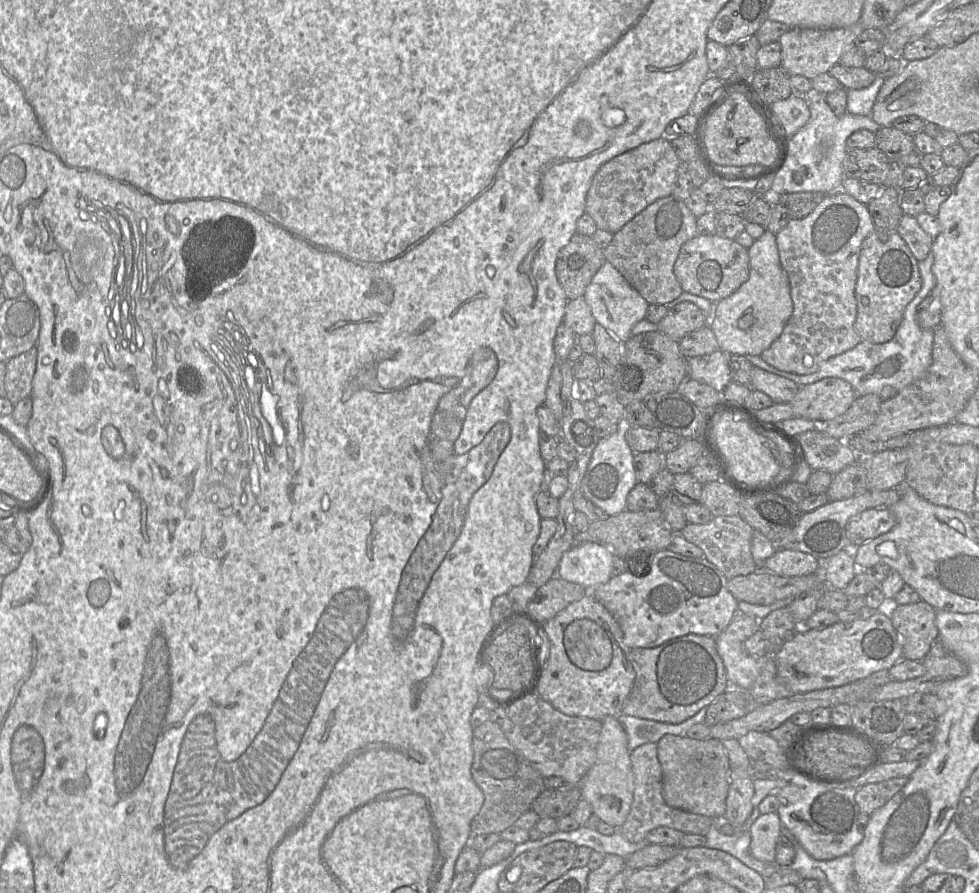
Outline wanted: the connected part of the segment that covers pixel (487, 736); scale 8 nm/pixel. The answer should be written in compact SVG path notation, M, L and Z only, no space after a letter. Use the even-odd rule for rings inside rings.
M485 721L473 728L472 778L484 795L479 813L471 822L471 838L480 834L500 834L531 809L533 801L545 789L544 777L506 738L500 725Z

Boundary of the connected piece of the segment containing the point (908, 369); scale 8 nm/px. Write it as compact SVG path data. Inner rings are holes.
M928 255L924 260L918 262L918 268L922 280L921 289L907 305L895 336L890 341L880 344L860 341L854 348L831 357L823 362L816 372L807 375L798 375L778 370L767 364L760 356L746 357L750 360L753 366L790 379L800 387L814 383L823 378L836 377L850 383L856 392L856 397L866 394L879 395L885 386L891 386L897 391L901 390L916 380L924 377L932 363L934 332L933 330L926 330L920 327L916 319L916 311L917 306L934 290L935 277L932 273L933 263L934 255Z

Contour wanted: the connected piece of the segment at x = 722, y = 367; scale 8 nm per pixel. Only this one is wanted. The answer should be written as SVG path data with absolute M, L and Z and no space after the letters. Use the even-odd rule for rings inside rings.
M721 350L687 358L688 377L700 381L722 393L732 381L728 356Z

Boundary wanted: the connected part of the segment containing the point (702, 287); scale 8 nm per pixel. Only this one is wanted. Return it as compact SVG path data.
M698 234L682 245L673 271L684 292L716 303L737 291L749 278L748 249L735 239Z

